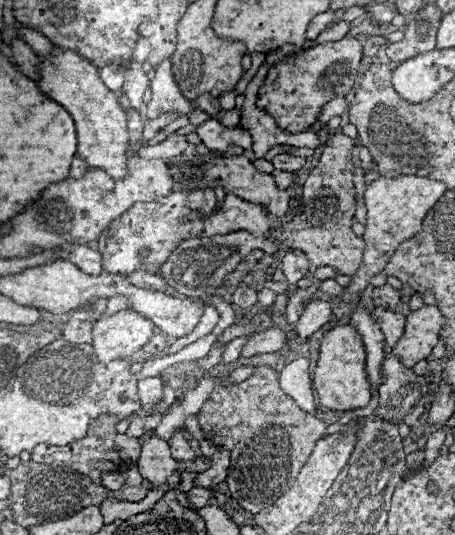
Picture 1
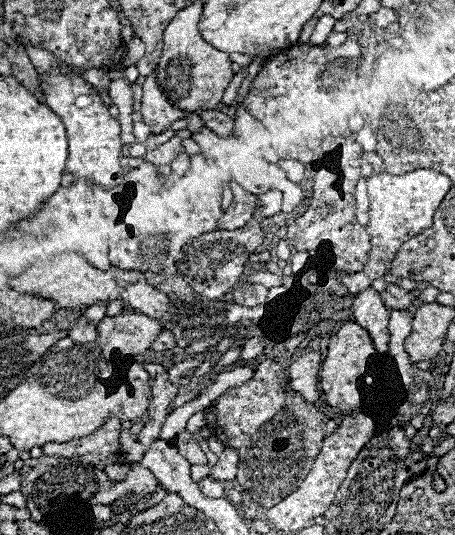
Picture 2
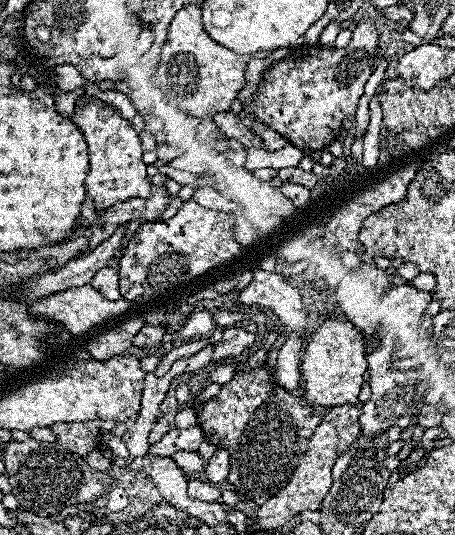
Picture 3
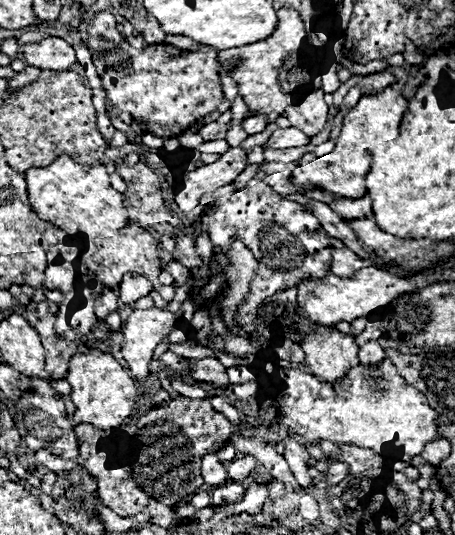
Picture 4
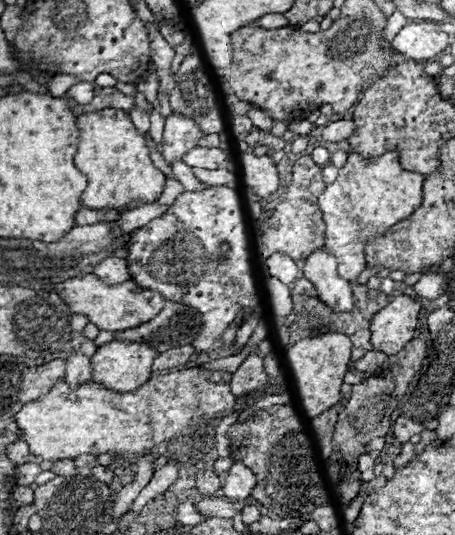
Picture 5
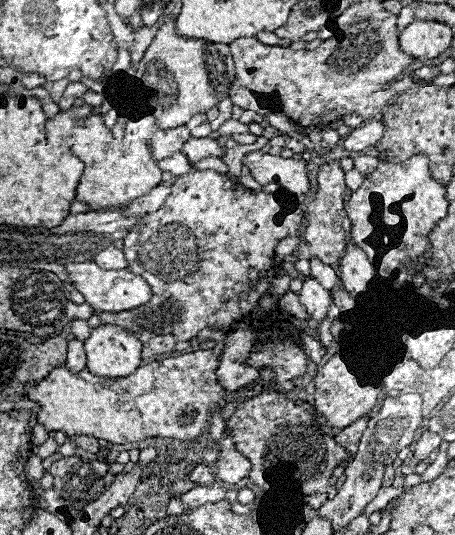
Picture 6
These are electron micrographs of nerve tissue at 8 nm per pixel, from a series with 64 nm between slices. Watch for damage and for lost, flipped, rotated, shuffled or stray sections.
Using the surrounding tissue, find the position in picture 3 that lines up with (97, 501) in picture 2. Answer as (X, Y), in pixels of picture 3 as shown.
(82, 493)

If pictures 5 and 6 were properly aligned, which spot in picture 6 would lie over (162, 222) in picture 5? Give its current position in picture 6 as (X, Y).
(155, 214)

